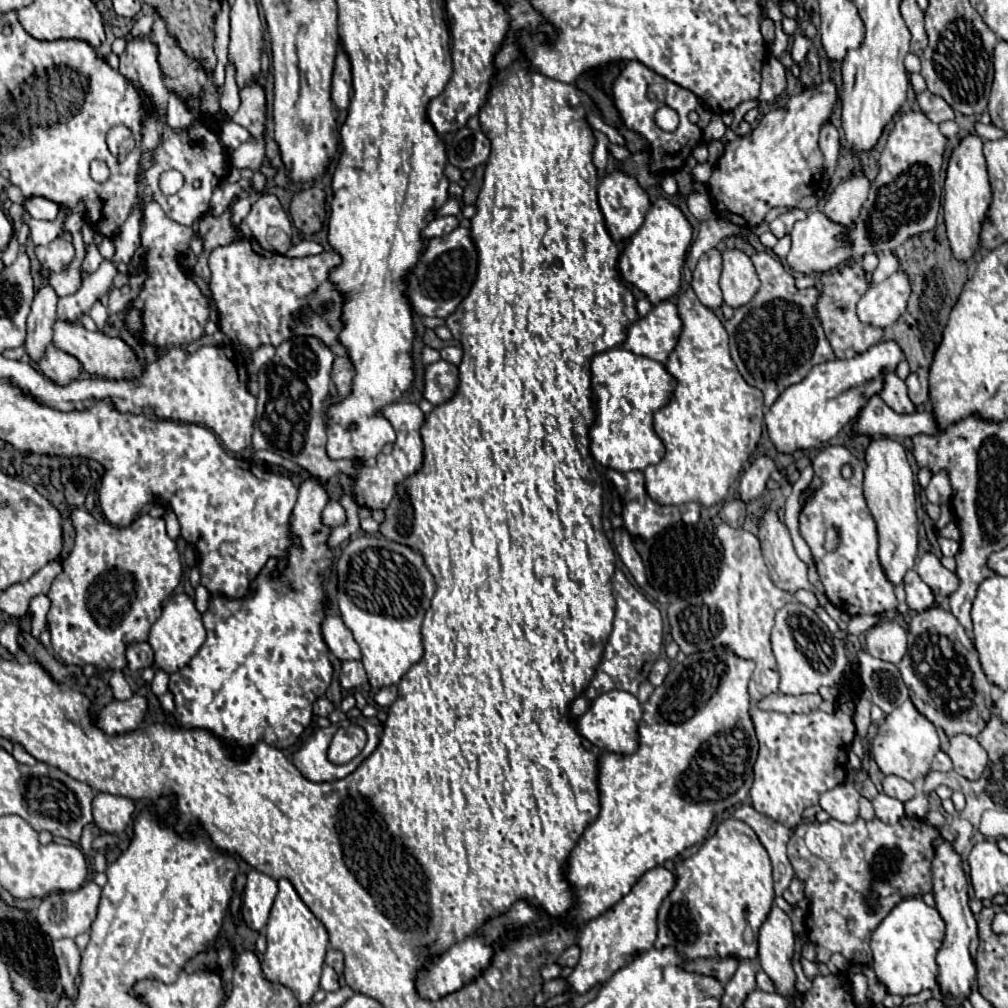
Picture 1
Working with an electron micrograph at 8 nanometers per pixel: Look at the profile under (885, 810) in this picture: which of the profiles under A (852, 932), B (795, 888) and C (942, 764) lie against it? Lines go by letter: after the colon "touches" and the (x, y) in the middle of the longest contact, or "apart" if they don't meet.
A: touches (889, 823)
B: apart
C: apart

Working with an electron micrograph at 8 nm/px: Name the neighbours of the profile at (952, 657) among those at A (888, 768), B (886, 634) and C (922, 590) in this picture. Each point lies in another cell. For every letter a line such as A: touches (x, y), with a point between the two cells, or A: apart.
A: touches (922, 714)
B: touches (906, 646)
C: touches (926, 608)

